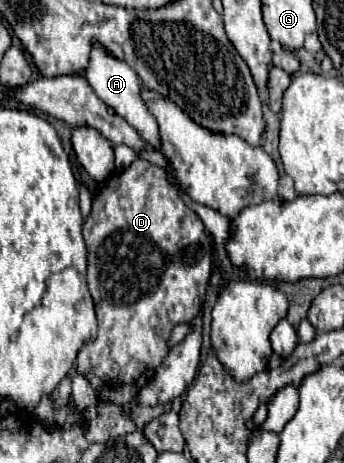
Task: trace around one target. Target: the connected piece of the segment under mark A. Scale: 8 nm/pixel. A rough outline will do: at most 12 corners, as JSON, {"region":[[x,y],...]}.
{"region":[[97,41],[85,79],[95,95],[159,149],[137,73]]}

